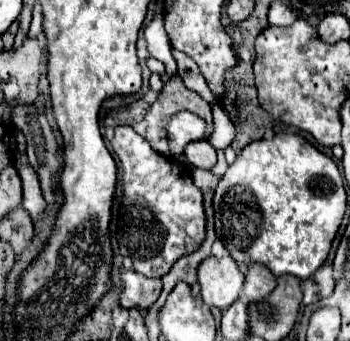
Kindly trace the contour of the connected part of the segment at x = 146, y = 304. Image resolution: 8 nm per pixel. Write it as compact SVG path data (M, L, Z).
M120 270L120 278L124 282L124 290L120 296L120 304L126 310L138 308L142 316L148 314L150 306L158 300L162 292L162 280L160 278L148 278L134 270Z

